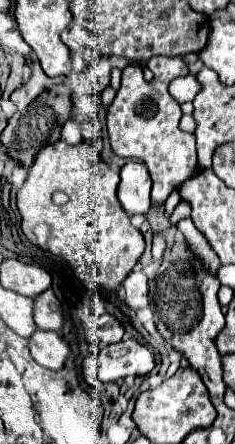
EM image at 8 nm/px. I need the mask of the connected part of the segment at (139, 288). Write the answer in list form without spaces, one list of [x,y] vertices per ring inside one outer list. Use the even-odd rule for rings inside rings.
[[[131,273],[125,281],[123,281],[123,289],[125,289],[125,305],[131,311],[139,311],[143,307],[149,305],[147,299],[147,279],[141,273]]]

